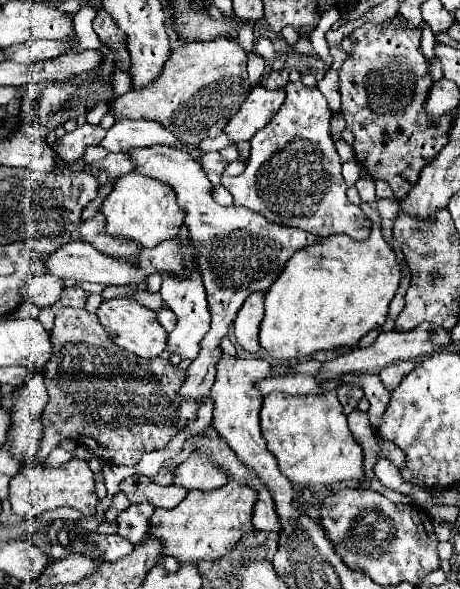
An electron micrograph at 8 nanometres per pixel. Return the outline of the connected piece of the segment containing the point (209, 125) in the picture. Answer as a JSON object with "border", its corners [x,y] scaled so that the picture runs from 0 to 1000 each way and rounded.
{"border":[[[472,63],[459,73],[411,73],[385,80],[354,110],[354,127],[346,127],[328,148],[311,148],[311,154],[285,151],[254,165],[237,178],[237,192],[250,202],[280,199],[341,205],[363,222],[380,226],[393,243],[424,250],[450,233],[472,233],[541,158],[546,144],[537,134],[533,87],[515,70]]]}

